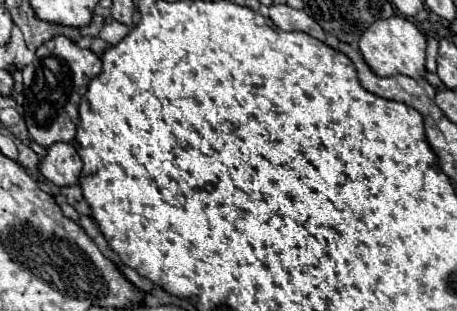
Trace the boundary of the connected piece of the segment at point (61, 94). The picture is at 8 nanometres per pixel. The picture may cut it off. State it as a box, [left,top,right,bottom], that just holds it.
[22,35,102,147]

